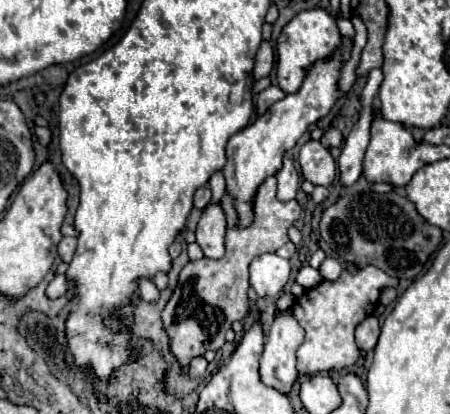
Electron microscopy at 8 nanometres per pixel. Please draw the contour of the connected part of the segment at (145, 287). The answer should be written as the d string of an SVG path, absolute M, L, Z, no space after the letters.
M140 280L140 296L142 296L146 302L158 302L158 298L160 298L158 288L156 288L150 280Z

